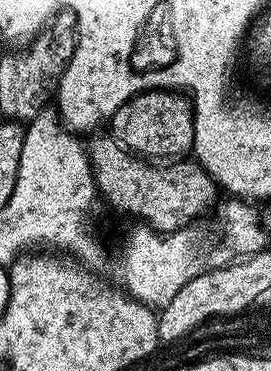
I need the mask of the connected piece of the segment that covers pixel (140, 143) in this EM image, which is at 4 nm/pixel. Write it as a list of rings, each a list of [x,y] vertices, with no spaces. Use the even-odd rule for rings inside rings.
[[[145,91],[116,109],[109,121],[108,131],[111,138],[141,158],[158,161],[178,159],[187,156],[194,148],[194,110],[189,98],[181,92]]]

